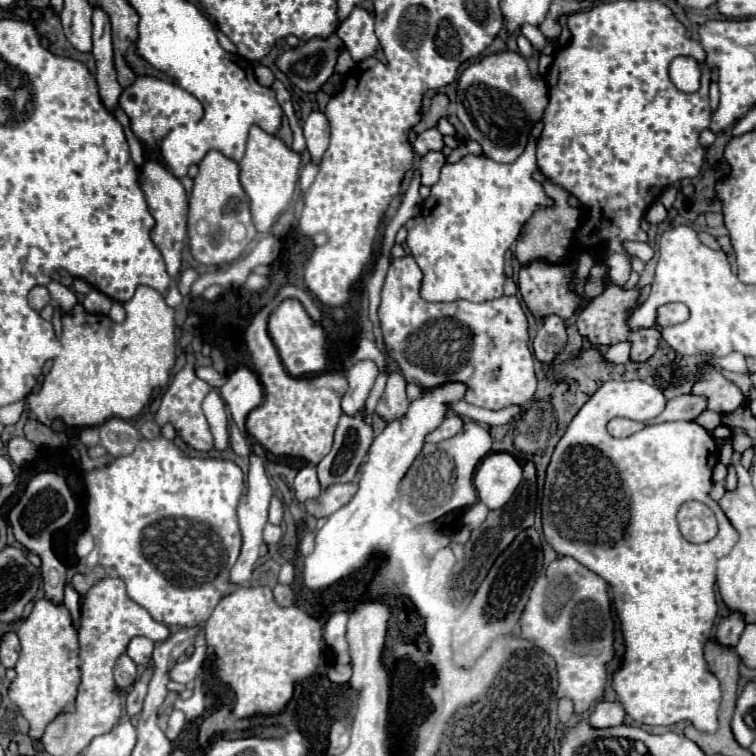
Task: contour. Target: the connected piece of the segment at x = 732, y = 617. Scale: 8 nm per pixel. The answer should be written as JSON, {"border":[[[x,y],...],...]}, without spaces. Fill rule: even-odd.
{"border":[[[733,611],[733,613],[729,613],[725,619],[721,619],[721,623],[717,625],[715,637],[717,637],[717,641],[719,641],[721,645],[735,647],[737,641],[739,641],[739,637],[741,637],[741,633],[743,633],[743,629],[745,629],[745,619],[743,619],[743,615]]]}

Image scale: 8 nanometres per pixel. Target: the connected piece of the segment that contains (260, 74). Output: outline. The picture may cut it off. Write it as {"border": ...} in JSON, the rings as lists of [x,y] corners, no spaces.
{"border":[[[257,65],[255,67],[255,75],[257,75],[257,81],[261,83],[261,85],[265,85],[265,87],[271,87],[271,83],[273,83],[273,73],[271,73],[271,69],[269,67],[265,67],[265,65]]]}

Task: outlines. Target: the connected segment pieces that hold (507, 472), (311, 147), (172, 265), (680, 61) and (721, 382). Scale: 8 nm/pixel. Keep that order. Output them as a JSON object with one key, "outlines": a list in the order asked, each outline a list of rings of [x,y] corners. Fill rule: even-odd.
{"outlines":[[[[489,453],[473,477],[479,501],[501,509],[521,483],[521,465],[509,453]]],[[[313,111],[303,123],[303,133],[307,141],[307,151],[311,155],[311,163],[319,165],[323,153],[329,147],[329,121],[321,111]]],[[[151,155],[151,161],[145,161],[145,165],[143,165],[141,189],[145,193],[149,211],[157,221],[151,237],[157,243],[157,247],[165,259],[167,273],[171,277],[175,277],[179,273],[179,267],[181,267],[181,249],[183,249],[183,241],[187,235],[187,195],[185,195],[185,189],[183,189],[181,181],[177,177],[173,177],[171,171],[161,161],[155,159],[155,155]]],[[[679,55],[679,57],[675,57],[673,61],[671,61],[671,67],[669,67],[669,75],[671,75],[671,81],[677,85],[677,88],[685,93],[694,93],[698,91],[699,87],[696,90],[693,90],[694,79],[701,77],[701,63],[697,61],[697,59],[693,59],[693,57],[683,57],[683,55]]],[[[711,365],[701,367],[699,377],[691,387],[691,393],[705,397],[707,409],[715,411],[715,413],[731,413],[749,399],[749,397],[745,397],[745,393],[735,383],[725,379]]]]}

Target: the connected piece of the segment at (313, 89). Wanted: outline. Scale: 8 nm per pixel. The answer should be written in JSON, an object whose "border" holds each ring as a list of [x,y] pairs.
{"border":[[[333,33],[329,37],[313,37],[301,47],[285,51],[277,67],[303,93],[317,93],[335,73],[337,57],[345,49],[343,41]]]}

